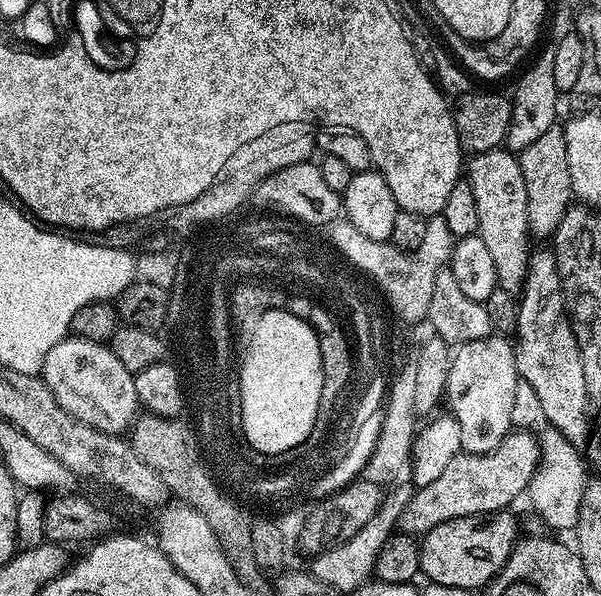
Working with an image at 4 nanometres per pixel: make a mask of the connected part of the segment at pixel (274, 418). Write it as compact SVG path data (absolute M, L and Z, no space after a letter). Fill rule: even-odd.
M267 309L254 320L251 339L247 351L241 356L243 370L244 417L247 434L251 442L261 450L282 450L287 446L298 446L300 438L308 434L308 429L317 420L319 401L323 391L323 369L321 368L321 348L319 337L311 323L299 319L285 310Z

